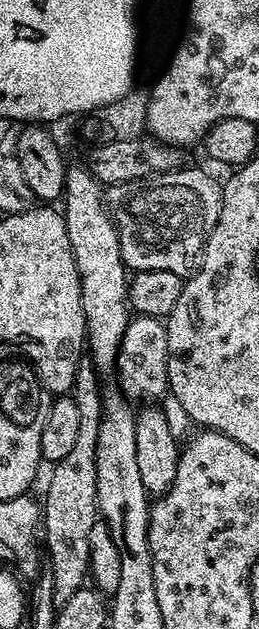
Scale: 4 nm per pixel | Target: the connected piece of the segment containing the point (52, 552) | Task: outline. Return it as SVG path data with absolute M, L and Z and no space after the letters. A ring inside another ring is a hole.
M83 358L77 364L76 380L73 383L72 397L78 407L79 427L78 439L74 447L61 459L59 463L52 465L51 476L45 492L45 500L42 501L42 529L43 544L47 546L51 569L49 575L52 578L53 602L56 607L62 607L78 589L84 587L88 579L90 566L90 534L91 527L98 523L97 511L97 446L99 426L102 420L102 391L103 384L97 373L97 368L92 360Z

